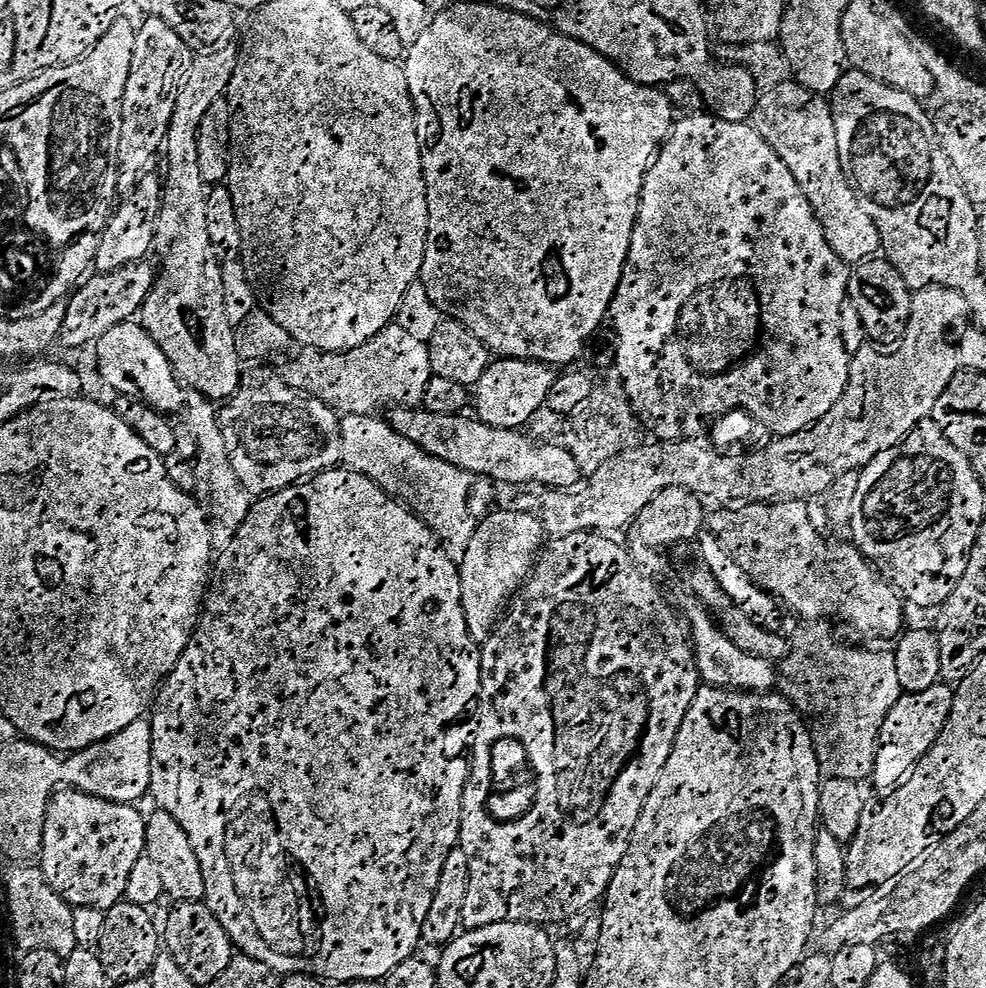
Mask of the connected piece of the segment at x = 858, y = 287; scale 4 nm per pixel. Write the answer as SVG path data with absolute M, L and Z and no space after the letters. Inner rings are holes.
M873 258L863 260L855 265L848 273L848 299L847 303L856 311L864 332L869 341L880 346L892 346L901 340L910 318L910 302L913 289L906 286L902 274L894 270L887 259Z

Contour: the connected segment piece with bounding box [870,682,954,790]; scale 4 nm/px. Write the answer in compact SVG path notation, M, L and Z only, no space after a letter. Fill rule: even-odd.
M941 682L930 686L930 690L901 695L894 710L886 714L886 722L882 722L871 783L883 790L891 790L907 780L916 764L932 749L934 742L938 742L938 734L942 734L942 726L946 726L946 718L952 709L953 691L953 685Z

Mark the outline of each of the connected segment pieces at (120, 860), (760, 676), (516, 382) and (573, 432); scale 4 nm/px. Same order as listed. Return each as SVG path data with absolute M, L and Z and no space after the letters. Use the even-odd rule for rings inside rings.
M67 786L52 793L52 801L48 803L44 819L38 866L43 870L48 885L73 908L94 906L107 912L109 908L124 900L130 870L134 867L134 862L138 862L138 858L145 855L146 816L138 809L139 807L130 804L115 804Z
M692 602L688 612L686 611L686 623L696 649L696 668L705 685L761 694L771 693L777 687L777 665L771 660L754 658L750 654L738 650L738 646L734 646L734 642L730 642L730 638L726 638L720 631L720 625L712 619L707 608Z
M496 358L489 363L486 374L478 378L478 382L471 389L470 404L474 411L475 419L481 420L486 426L495 428L514 428L523 429L523 424L528 424L536 415L539 414L540 408L546 405L546 394L550 394L550 386L554 386L557 369L551 364L540 364L536 360L509 360L507 358Z
M612 378L612 380L606 381L605 384L597 383L593 387L590 398L586 398L586 402L582 402L582 406L578 406L578 410L574 410L574 414L567 417L565 424L568 425L564 428L563 447L567 448L570 454L574 454L574 462L578 464L581 473L584 474L590 474L594 470L598 470L598 466L610 462L610 458L618 458L618 454L622 454L626 450L639 448L646 436L640 418L633 410L630 398L626 394L624 383L618 378Z

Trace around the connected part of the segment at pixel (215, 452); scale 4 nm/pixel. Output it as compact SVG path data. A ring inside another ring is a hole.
M189 391L186 396L186 423L194 430L194 438L198 438L198 452L194 461L197 488L195 491L207 511L212 526L212 543L217 549L222 550L231 542L234 534L238 534L242 522L246 522L250 497L238 482L234 466L230 466L217 405L201 392Z

